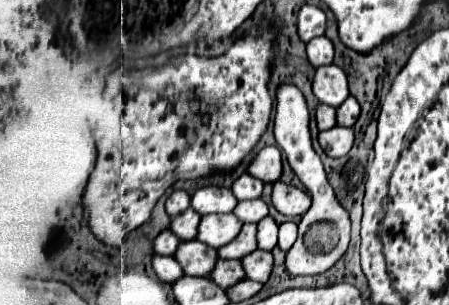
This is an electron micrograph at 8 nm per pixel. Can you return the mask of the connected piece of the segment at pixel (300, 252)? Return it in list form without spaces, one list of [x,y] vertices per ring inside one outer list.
[[[281,85],[277,93],[277,105],[275,105],[275,139],[277,145],[287,155],[287,161],[299,181],[307,187],[307,191],[313,197],[311,209],[303,215],[303,221],[299,223],[299,237],[291,251],[287,251],[287,271],[291,275],[319,275],[331,269],[347,251],[349,245],[349,233],[351,233],[351,221],[349,213],[341,207],[337,201],[329,181],[327,173],[323,169],[323,163],[319,155],[313,149],[311,131],[309,131],[309,111],[303,93],[295,85]]]

